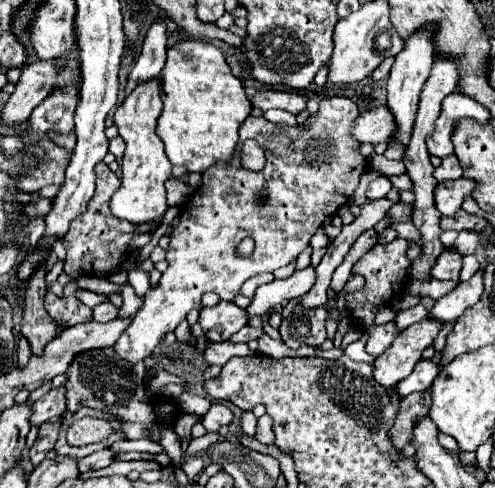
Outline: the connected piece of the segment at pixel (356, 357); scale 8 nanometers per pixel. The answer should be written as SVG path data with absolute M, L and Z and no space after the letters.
M364 332L362 337L358 341L349 344L344 349L345 355L350 357L350 359L354 361L367 362L373 364L374 358L371 355L369 355L365 350L367 340L368 340L368 333Z

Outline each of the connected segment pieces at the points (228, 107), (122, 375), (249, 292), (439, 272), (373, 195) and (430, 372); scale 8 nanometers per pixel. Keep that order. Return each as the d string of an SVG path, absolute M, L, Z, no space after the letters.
M184 39L170 47L160 75L160 95L164 107L156 129L172 165L184 165L188 173L204 173L216 161L230 161L238 129L252 105L218 47L202 39Z
M110 347L80 353L68 367L68 381L66 381L68 409L78 411L80 407L92 407L108 415L116 415L128 439L146 439L154 423L154 413L146 399L146 387L142 379L144 379L144 363L140 361L132 365L116 357L116 353Z
M264 273L264 275L256 275L256 277L248 279L248 281L242 285L240 293L242 293L242 295L246 295L246 297L254 297L256 289L258 289L264 281L272 281L272 275L266 275L266 273Z
M446 251L438 257L434 269L432 269L432 277L434 279L448 279L448 281L456 281L460 277L460 269L462 269L462 257L454 251Z
M382 175L382 177L374 179L374 181L368 185L368 189L366 189L366 197L368 197L368 199L382 199L382 197L386 197L386 193L388 193L390 189L392 189L390 181Z
M420 359L416 363L414 371L406 379L402 379L398 383L398 395L400 397L406 397L406 395L410 395L414 391L426 391L432 385L432 381L436 379L438 371L440 371L440 367L434 361Z

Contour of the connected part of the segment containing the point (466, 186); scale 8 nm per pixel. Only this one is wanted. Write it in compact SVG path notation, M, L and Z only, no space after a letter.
M454 179L454 181L442 181L436 185L436 209L440 209L440 215L454 215L462 199L472 193L476 183L470 179Z

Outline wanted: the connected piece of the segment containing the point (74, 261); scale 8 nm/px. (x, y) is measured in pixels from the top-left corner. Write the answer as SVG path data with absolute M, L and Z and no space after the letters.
M106 163L96 165L96 193L88 201L86 213L72 221L70 231L64 235L64 247L66 259L64 259L64 273L68 273L72 279L80 273L88 275L110 275L114 273L120 263L124 261L124 251L128 249L130 239L134 239L140 233L148 233L148 225L132 225L128 221L120 221L114 215L110 215L110 197L120 187L120 179L108 171Z

